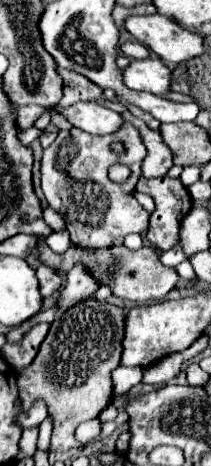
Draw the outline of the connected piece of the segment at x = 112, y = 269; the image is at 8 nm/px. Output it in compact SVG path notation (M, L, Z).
M38 245L40 249L40 259L44 265L56 269L56 271L68 271L76 261L84 261L90 269L92 275L100 281L100 285L110 285L112 293L116 297L124 297L136 303L144 303L144 301L154 301L154 299L164 299L166 293L170 289L176 287L176 283L180 281L176 269L164 267L162 263L158 263L158 255L156 249L150 247L142 247L136 251L130 251L122 245L112 247L112 249L80 249L80 247L72 247L66 253L58 255L54 251L48 249L48 245Z

